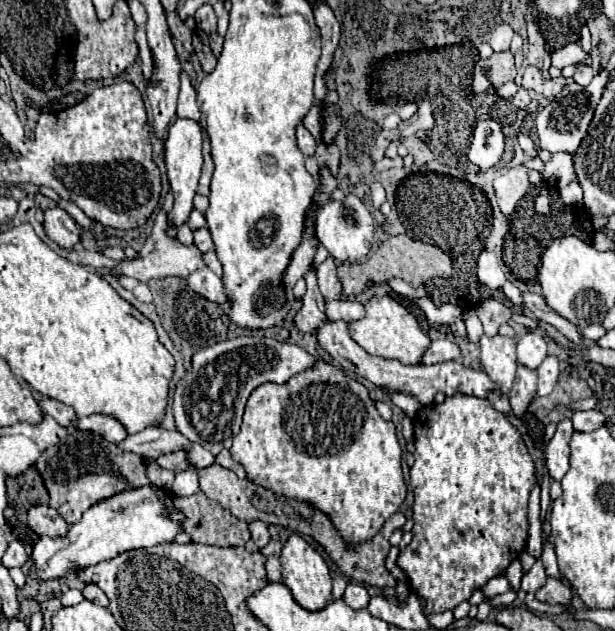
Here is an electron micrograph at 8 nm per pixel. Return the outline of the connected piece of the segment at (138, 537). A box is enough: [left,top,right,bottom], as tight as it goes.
[32,487,182,581]

